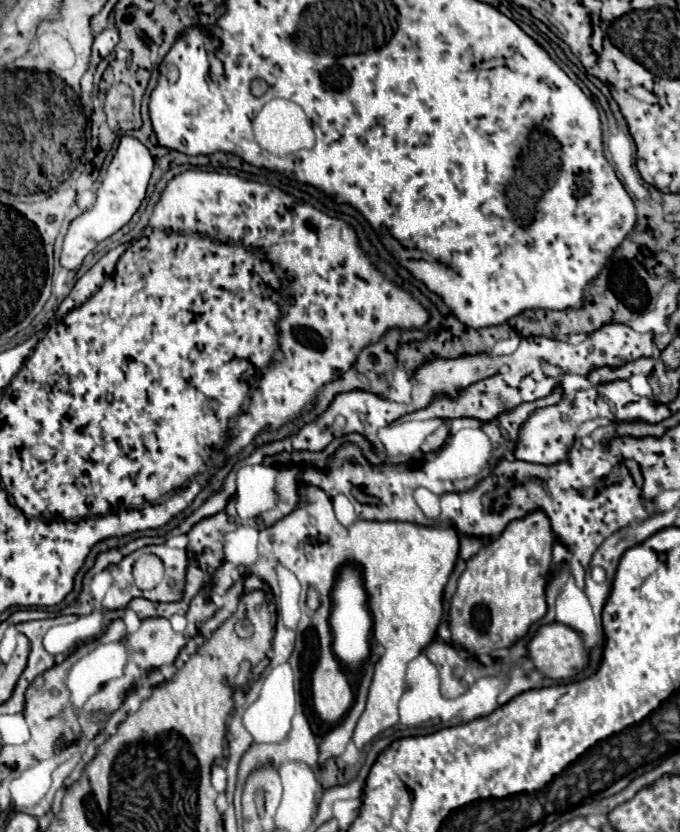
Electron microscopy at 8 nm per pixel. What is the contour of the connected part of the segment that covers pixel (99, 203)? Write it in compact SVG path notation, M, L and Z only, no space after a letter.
M122 135L118 149L116 149L116 155L114 155L112 163L108 165L106 177L104 177L102 185L98 187L96 203L88 211L78 215L66 231L64 247L62 247L62 255L60 255L62 267L78 269L82 265L84 257L100 241L114 235L120 227L124 227L132 219L132 215L138 211L140 203L146 197L146 187L148 187L148 181L150 181L150 175L152 175L152 167L154 167L154 161L152 161L150 151L136 137Z

